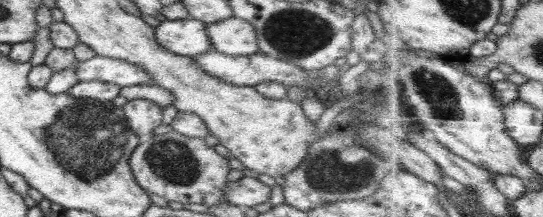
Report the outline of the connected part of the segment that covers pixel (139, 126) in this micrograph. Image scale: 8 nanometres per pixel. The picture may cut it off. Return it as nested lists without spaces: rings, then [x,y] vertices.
[[[130,100],[122,107],[124,119],[130,131],[141,138],[149,137],[162,123],[163,107],[150,100]]]

